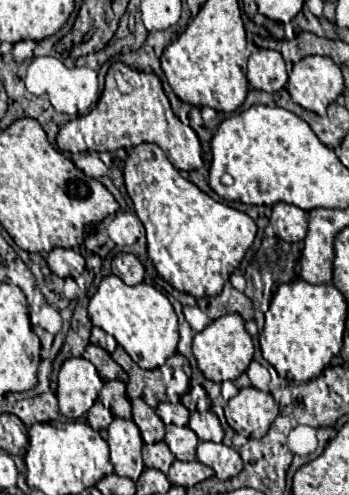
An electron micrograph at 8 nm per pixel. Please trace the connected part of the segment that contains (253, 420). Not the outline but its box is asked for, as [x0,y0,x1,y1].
[224,386,278,438]

